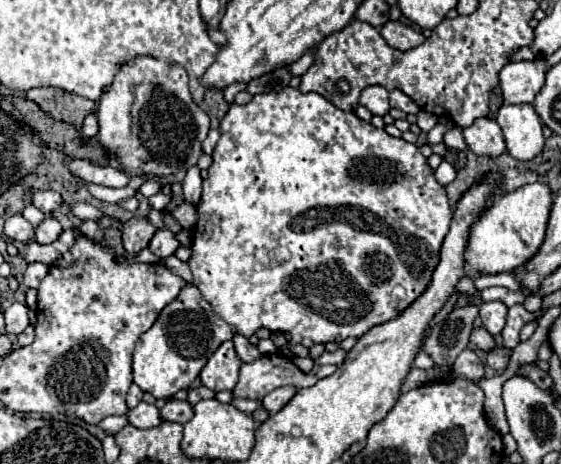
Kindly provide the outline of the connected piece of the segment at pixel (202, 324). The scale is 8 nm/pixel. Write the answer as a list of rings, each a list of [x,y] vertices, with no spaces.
[[[186,284],[180,296],[160,312],[154,326],[140,336],[134,350],[134,384],[154,398],[172,398],[178,390],[190,388],[214,350],[234,336],[232,328],[230,332],[228,328],[230,326],[218,318],[212,306],[202,298],[200,290]]]

